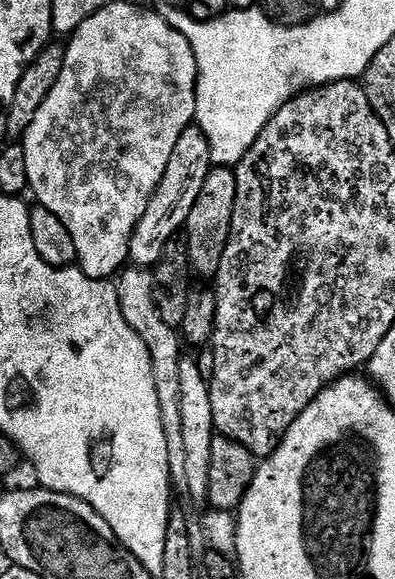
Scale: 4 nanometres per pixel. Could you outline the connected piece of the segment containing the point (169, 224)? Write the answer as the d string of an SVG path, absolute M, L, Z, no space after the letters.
M189 127L179 142L175 144L175 153L171 153L171 161L167 161L167 173L163 173L163 181L155 189L151 201L147 205L147 213L139 221L129 246L129 263L135 267L152 269L163 257L163 249L167 249L167 241L178 238L184 228L191 209L195 209L195 200L199 197L199 189L203 189L203 181L211 170L211 149L207 145L207 137L200 127Z

